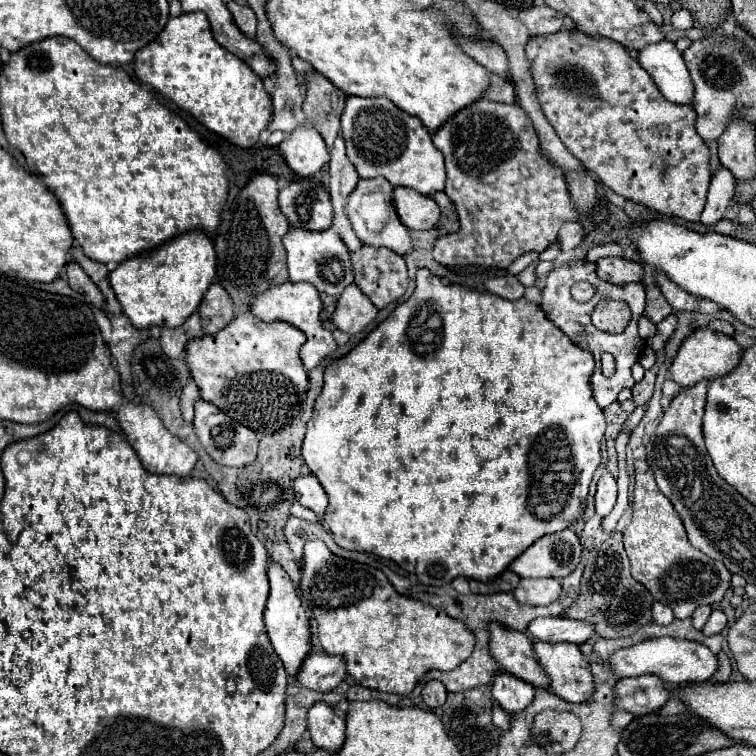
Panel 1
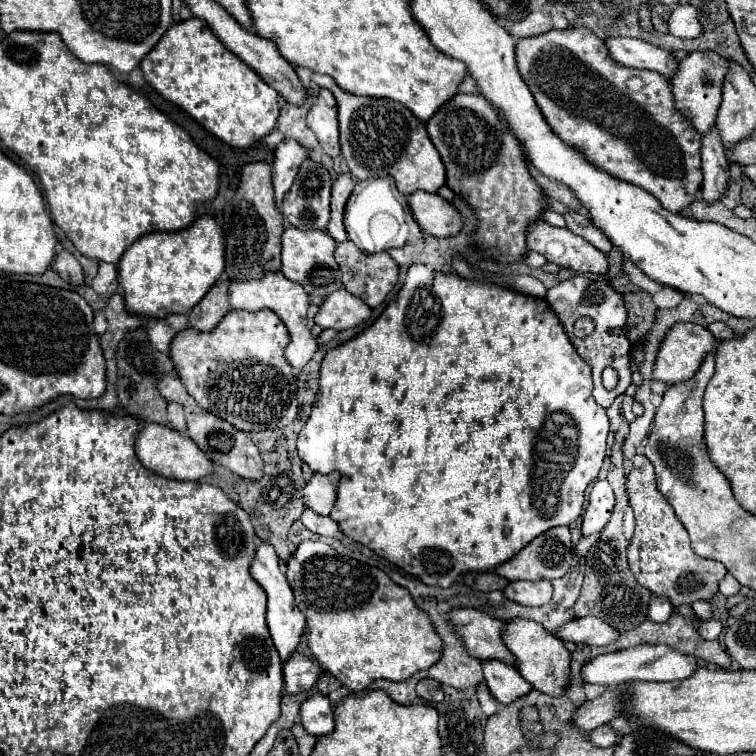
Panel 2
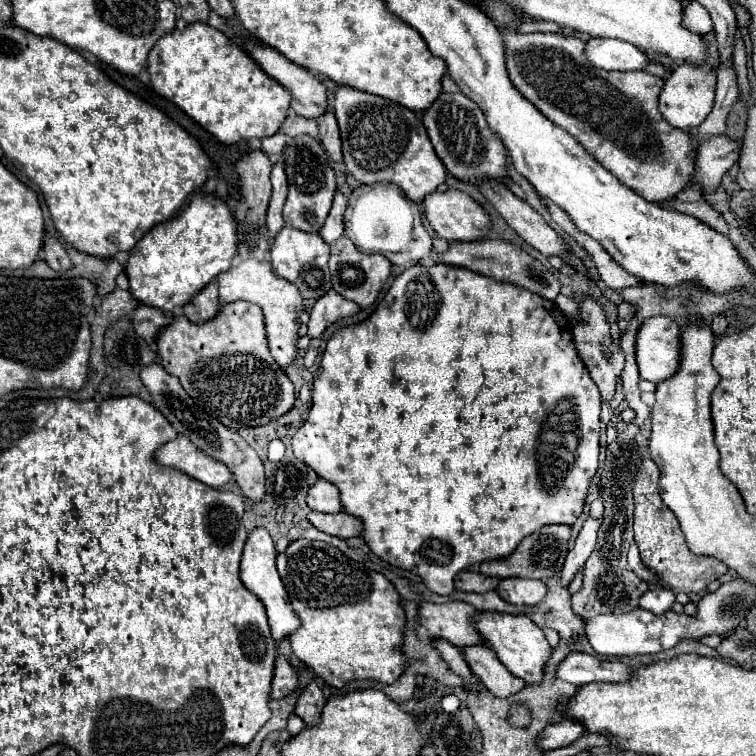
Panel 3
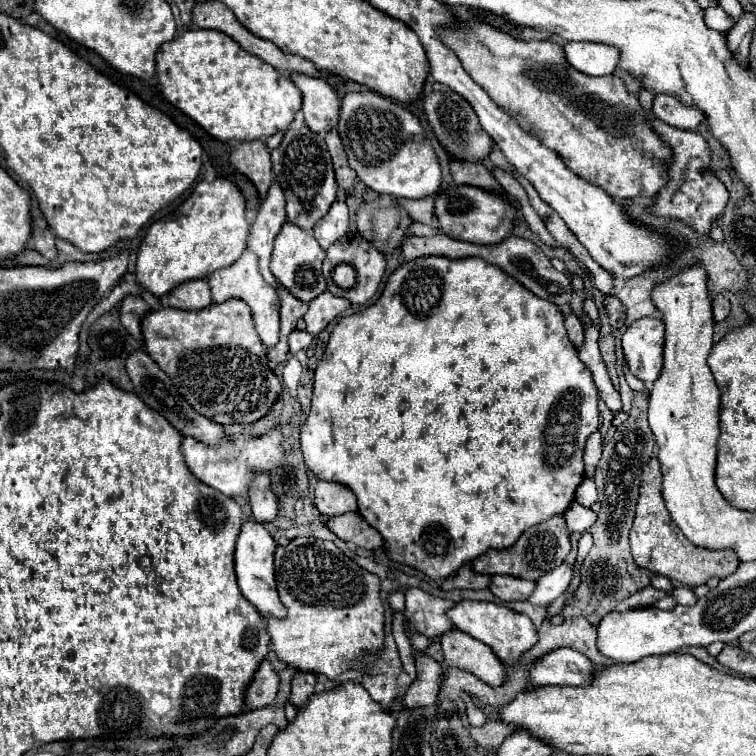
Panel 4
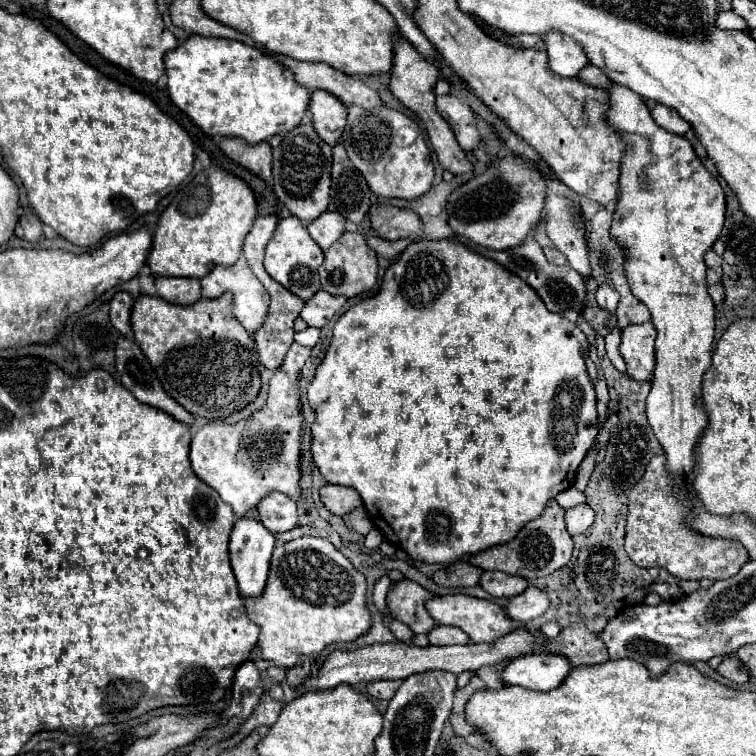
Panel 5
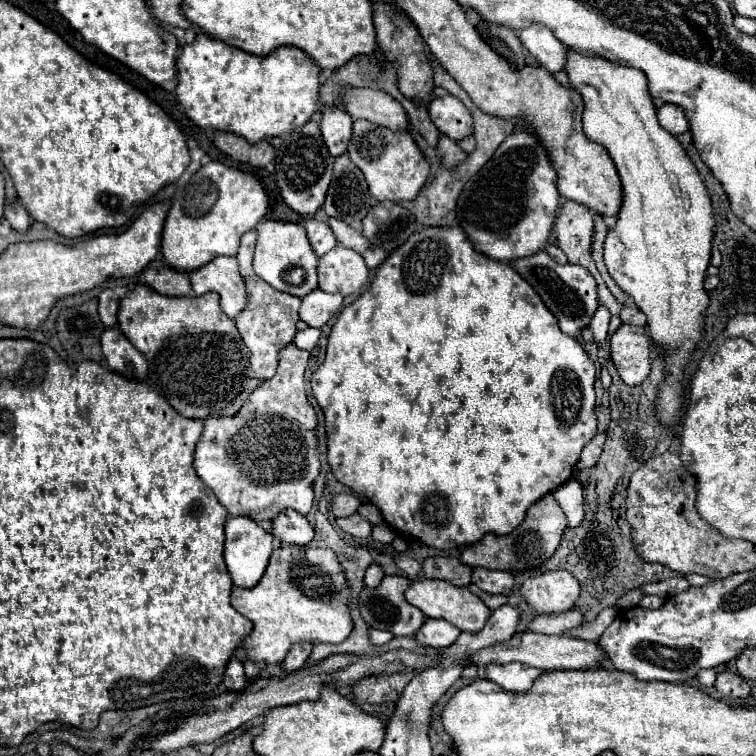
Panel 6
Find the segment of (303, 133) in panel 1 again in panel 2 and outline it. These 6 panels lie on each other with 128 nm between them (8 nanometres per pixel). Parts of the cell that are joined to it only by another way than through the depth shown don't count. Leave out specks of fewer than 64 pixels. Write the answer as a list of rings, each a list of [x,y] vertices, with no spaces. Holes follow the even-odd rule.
[[[284,140],[276,146],[274,164],[272,164],[272,180],[274,180],[278,208],[306,158],[310,158],[310,150],[304,148],[298,140]]]

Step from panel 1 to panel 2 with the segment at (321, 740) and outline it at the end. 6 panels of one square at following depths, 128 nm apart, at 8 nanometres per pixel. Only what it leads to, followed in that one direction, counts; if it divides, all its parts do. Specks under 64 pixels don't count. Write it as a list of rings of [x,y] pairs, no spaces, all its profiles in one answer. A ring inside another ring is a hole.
[[[316,692],[310,696],[300,710],[300,722],[308,734],[320,738],[334,732],[334,710],[326,696]]]

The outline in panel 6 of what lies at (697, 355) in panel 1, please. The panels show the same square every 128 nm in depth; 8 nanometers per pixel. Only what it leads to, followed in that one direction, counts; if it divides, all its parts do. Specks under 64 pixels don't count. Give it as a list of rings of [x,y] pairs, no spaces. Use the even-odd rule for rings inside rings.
[[[622,324],[610,340],[610,356],[628,386],[642,384],[650,374],[652,342],[646,328]]]

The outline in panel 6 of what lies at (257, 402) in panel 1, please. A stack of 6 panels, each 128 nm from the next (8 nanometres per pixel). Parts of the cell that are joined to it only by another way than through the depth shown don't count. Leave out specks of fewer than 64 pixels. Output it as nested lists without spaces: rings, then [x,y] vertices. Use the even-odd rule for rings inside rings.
[[[138,284],[120,302],[118,328],[148,358],[148,384],[158,394],[162,394],[182,416],[194,420],[218,416],[240,394],[242,382],[248,380],[246,370],[250,366],[250,350],[242,342],[236,324],[228,316],[224,316],[218,302],[220,296],[216,292],[192,298],[168,298],[152,292],[152,288],[148,288],[146,284]]]

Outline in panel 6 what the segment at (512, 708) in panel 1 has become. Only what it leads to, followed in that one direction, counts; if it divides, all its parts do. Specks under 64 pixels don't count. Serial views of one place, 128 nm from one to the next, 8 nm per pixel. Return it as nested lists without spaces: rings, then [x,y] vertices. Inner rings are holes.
[[[428,618],[422,624],[420,632],[416,632],[416,640],[424,648],[436,648],[436,650],[452,646],[458,636],[460,636],[460,630],[456,626],[444,620],[434,620],[434,618]]]

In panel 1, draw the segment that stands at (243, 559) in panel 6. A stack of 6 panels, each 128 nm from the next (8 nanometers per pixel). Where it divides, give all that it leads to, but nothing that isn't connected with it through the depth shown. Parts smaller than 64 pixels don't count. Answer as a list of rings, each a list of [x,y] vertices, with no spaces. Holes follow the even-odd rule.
[[[270,564],[270,570],[268,570],[268,580],[270,580],[270,598],[268,598],[268,604],[266,604],[266,610],[264,610],[264,622],[266,622],[266,628],[268,628],[268,636],[270,636],[270,642],[276,650],[276,654],[280,656],[286,672],[290,676],[296,678],[296,674],[300,672],[302,668],[302,662],[304,658],[310,654],[312,650],[312,632],[310,632],[310,618],[302,606],[302,600],[292,584],[292,580],[288,578],[288,574],[278,566],[278,564]]]

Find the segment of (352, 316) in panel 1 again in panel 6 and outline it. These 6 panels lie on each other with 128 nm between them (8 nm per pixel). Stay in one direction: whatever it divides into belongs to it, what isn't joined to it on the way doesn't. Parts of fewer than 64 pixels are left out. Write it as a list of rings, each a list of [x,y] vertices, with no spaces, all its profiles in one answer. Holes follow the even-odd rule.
[[[320,288],[312,290],[308,296],[302,298],[300,306],[300,320],[304,320],[308,326],[322,328],[342,306],[340,294],[328,294]]]

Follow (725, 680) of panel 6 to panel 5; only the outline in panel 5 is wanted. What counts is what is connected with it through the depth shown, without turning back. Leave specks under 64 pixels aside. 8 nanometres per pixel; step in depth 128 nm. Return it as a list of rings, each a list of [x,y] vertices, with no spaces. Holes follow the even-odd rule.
[[[734,654],[732,656],[726,656],[716,670],[718,670],[720,676],[724,676],[724,678],[736,682],[736,684],[744,684],[750,678],[750,670]]]

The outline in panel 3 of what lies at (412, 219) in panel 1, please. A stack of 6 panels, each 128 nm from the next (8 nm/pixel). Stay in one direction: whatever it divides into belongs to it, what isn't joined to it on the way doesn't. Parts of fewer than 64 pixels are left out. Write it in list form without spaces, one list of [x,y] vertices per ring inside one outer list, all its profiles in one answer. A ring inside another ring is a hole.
[[[452,188],[446,192],[434,192],[434,194],[426,196],[422,202],[422,212],[424,212],[428,224],[434,228],[434,232],[448,242],[478,240],[490,228],[490,218],[486,214],[486,210],[480,204],[476,204],[466,192],[452,190]]]

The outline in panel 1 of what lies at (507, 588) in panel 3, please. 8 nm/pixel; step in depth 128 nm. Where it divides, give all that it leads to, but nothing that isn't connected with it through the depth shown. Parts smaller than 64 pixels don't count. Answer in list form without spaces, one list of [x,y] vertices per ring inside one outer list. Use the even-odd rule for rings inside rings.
[[[526,578],[512,592],[516,600],[532,606],[548,606],[560,596],[562,584],[558,578]]]

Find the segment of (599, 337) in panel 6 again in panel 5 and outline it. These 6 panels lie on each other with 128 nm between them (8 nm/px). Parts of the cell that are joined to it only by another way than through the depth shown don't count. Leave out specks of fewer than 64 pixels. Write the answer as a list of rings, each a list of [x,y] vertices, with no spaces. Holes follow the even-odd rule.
[[[610,282],[600,286],[598,292],[596,292],[596,302],[602,310],[616,310],[618,300],[620,300],[620,294],[616,292],[616,288]]]

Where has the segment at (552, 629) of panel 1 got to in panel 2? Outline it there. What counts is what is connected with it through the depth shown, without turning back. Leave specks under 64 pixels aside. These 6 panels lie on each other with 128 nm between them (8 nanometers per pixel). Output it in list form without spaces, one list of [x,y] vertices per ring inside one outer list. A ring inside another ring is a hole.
[[[596,616],[574,618],[554,630],[554,636],[558,636],[560,640],[588,644],[588,646],[606,646],[614,640],[614,634],[618,632]]]

